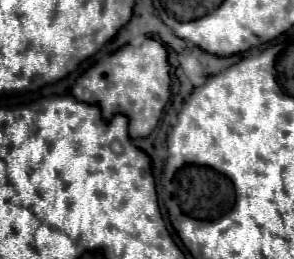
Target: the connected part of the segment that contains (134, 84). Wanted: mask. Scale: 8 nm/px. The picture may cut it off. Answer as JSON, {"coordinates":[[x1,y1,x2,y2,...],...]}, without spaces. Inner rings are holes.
{"coordinates":[[145,38,141,46,123,46,115,54,107,56,105,60,83,72,71,88,71,94,81,102,99,104,105,118,111,118,117,112,129,116,131,138,149,136,157,126,165,104,171,98,167,48,153,38]]}

